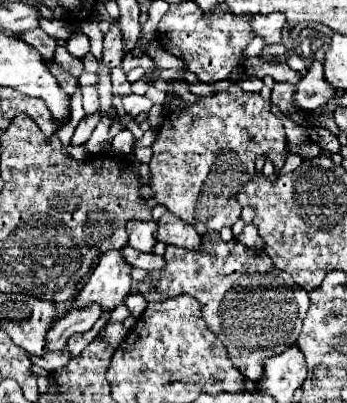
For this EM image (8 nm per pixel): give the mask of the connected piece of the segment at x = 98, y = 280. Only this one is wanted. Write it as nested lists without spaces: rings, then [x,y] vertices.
[[[118,250],[106,252],[86,286],[74,300],[74,308],[84,308],[90,302],[98,302],[102,310],[114,310],[124,302],[132,286],[132,266]]]

